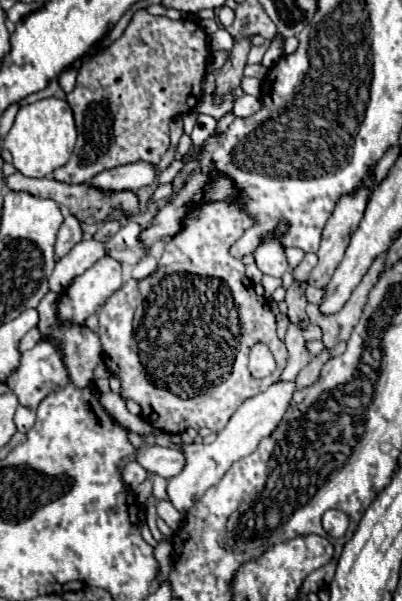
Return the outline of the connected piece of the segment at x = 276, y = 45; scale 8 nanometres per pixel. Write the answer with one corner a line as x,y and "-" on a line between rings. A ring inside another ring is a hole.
276,34
274,40
270,42
270,48
266,50
264,60
262,60
262,64
264,64
266,68
272,68
272,66
282,58
282,42
284,42
284,38
280,38
280,34

